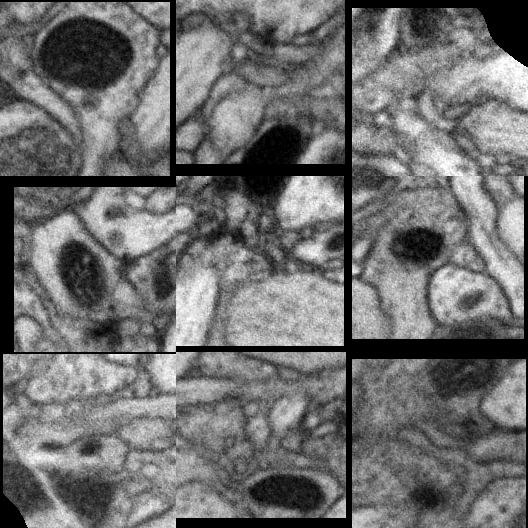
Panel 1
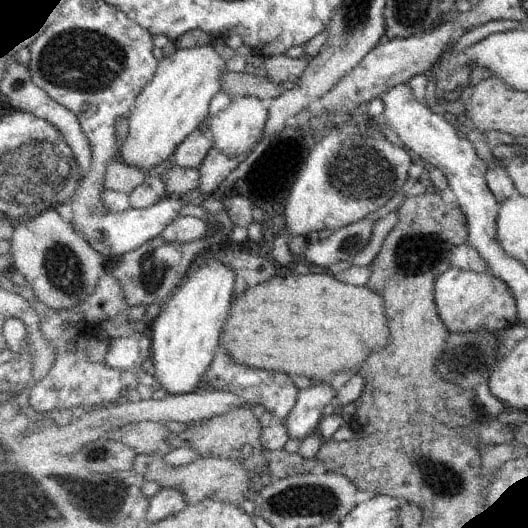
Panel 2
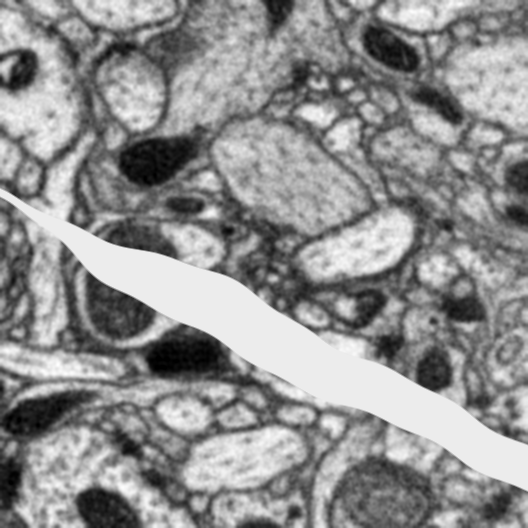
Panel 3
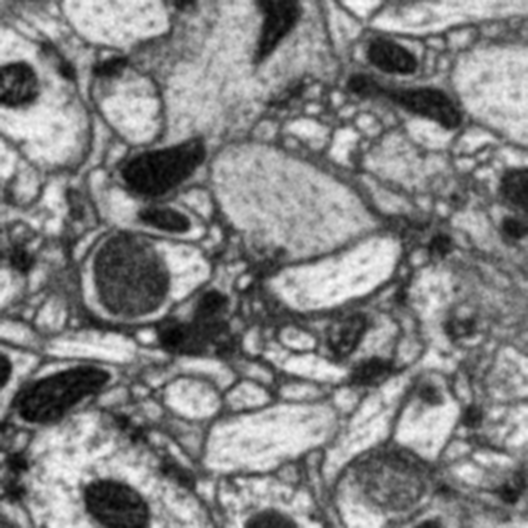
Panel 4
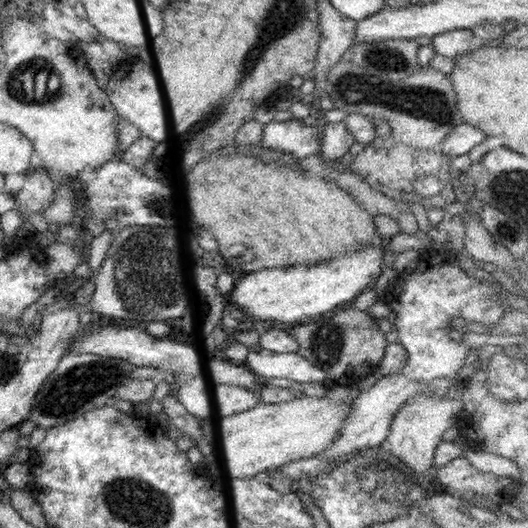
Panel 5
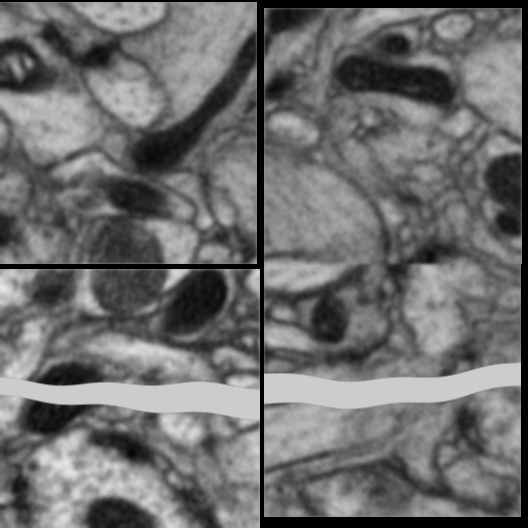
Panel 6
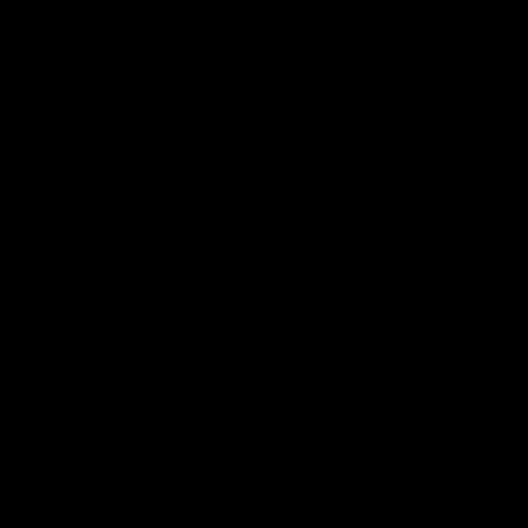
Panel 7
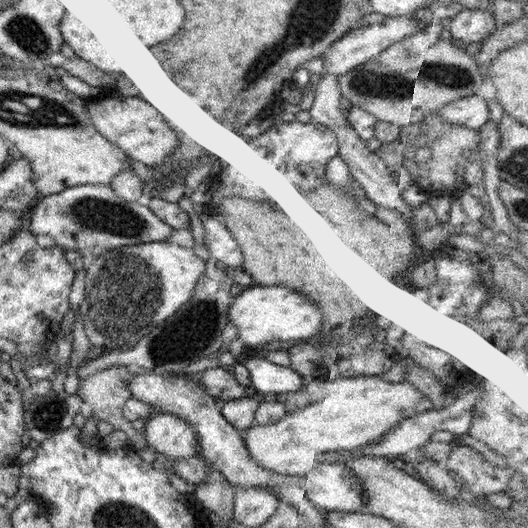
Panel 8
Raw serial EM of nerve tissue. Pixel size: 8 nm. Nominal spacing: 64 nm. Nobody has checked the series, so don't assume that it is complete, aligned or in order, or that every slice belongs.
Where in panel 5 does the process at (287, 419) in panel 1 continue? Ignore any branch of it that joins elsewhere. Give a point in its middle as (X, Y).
(302, 140)

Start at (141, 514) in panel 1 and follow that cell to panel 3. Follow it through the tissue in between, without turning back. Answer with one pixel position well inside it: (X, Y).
(482, 135)

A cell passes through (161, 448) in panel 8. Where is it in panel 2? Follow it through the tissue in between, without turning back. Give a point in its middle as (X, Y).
(234, 130)

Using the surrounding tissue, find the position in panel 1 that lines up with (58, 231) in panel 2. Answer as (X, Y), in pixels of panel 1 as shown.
(73, 231)

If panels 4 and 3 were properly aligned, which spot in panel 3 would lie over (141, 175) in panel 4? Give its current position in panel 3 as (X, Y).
(147, 163)

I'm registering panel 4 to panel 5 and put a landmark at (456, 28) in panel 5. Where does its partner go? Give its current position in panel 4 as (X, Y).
(462, 26)

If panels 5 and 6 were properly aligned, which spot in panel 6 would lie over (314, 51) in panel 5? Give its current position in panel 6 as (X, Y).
(318, 39)

